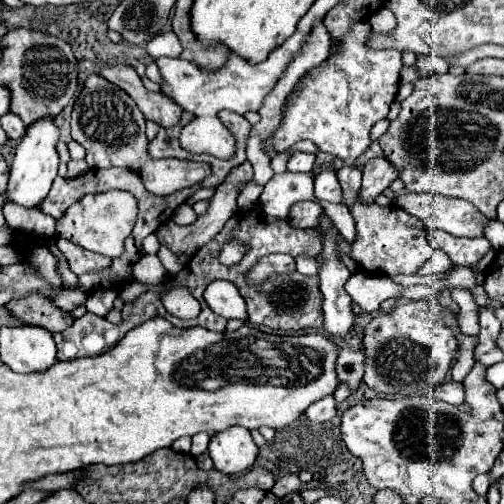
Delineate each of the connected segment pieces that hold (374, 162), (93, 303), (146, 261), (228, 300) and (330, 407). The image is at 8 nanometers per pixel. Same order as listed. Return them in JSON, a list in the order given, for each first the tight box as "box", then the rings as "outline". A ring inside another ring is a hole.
[{"box":[362,156,398,200],"outline":[[[386,156],[368,160],[362,172],[362,200],[374,200],[380,192],[390,186],[392,180],[398,178],[398,168]]]},{"box":[86,290,116,316],"outline":[[[98,290],[86,298],[86,310],[98,316],[106,316],[112,310],[112,302],[116,298],[116,290]]]},{"box":[134,254,166,286],"outline":[[[144,254],[136,264],[134,264],[134,276],[146,286],[158,284],[166,278],[166,270],[156,254]]]},{"box":[204,280,246,320],"outline":[[[214,280],[208,284],[204,292],[204,300],[218,316],[240,318],[246,320],[246,304],[238,292],[238,288],[226,280]]]},{"box":[306,394,336,422],"outline":[[[332,394],[320,398],[318,402],[314,402],[312,406],[308,406],[306,416],[314,422],[326,422],[332,420],[336,416],[336,398]]]}]

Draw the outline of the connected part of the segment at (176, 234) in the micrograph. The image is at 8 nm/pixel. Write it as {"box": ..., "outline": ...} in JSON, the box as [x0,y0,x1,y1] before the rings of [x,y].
{"box":[156,160,252,254],"outline":[[[246,160],[244,164],[238,164],[236,168],[232,168],[232,170],[228,172],[228,176],[224,178],[224,182],[216,188],[214,196],[210,198],[206,212],[204,212],[202,216],[198,216],[198,220],[196,220],[194,224],[178,226],[176,222],[170,220],[170,222],[166,222],[162,228],[158,228],[158,232],[156,232],[158,240],[160,240],[164,246],[168,246],[172,252],[188,252],[188,254],[194,254],[198,248],[202,248],[202,244],[210,242],[210,240],[224,228],[226,220],[228,220],[232,214],[238,212],[238,208],[236,208],[238,194],[240,194],[242,186],[244,186],[250,178],[252,178],[252,164]]]}

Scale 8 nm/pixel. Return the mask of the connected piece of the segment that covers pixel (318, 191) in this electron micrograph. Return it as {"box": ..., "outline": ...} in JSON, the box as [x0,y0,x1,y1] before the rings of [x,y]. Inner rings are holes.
{"box":[314,172,344,204],"outline":[[[322,172],[322,174],[316,176],[316,180],[314,180],[314,196],[318,200],[332,202],[332,204],[342,204],[344,202],[342,188],[338,184],[336,172]]]}

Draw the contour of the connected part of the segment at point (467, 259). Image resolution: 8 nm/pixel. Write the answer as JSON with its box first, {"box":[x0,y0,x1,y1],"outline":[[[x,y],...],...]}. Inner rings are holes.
{"box":[428,228,490,266],"outline":[[[432,228],[428,230],[428,240],[432,248],[438,248],[444,254],[448,254],[452,264],[458,264],[458,266],[476,266],[490,250],[490,242],[484,236],[458,238],[458,236],[450,236],[448,232]]]}

